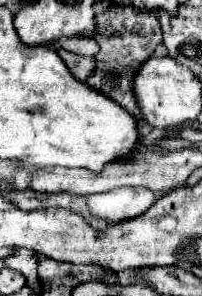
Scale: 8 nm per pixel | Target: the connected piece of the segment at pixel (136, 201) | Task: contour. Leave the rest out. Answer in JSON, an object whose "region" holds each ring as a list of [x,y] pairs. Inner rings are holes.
{"region":[[[118,187],[106,193],[86,195],[90,215],[98,221],[106,221],[108,225],[142,215],[152,207],[154,201],[154,193],[144,187]]]}

